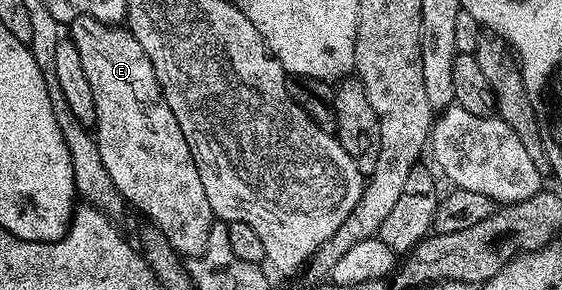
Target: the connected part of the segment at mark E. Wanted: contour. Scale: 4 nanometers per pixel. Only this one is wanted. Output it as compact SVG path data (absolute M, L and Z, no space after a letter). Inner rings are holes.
M77 17L68 26L68 36L79 47L79 59L83 59L83 71L91 79L91 91L95 95L97 124L95 136L99 155L103 155L103 167L111 175L111 183L121 196L146 213L148 220L171 243L176 253L185 259L196 259L209 245L209 236L215 220L211 203L207 203L207 191L203 191L203 179L199 179L199 167L191 155L191 147L175 119L171 107L157 82L147 51L135 39L128 28L109 25L95 17Z

